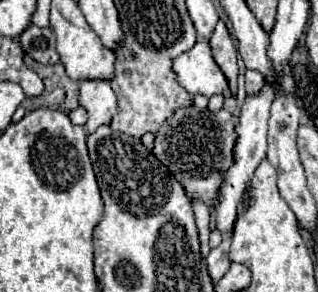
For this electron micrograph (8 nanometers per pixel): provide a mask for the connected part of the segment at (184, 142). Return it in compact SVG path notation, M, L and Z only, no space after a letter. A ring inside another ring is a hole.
M193 104L181 110L175 110L163 124L161 130L155 132L155 142L153 142L153 154L159 158L159 162L181 182L185 188L185 194L191 200L201 200L203 204L215 208L217 206L217 186L221 186L221 170L229 170L229 162L233 162L233 142L237 140L237 134L233 130L235 126L235 116L221 108L219 112L209 112L197 110Z

